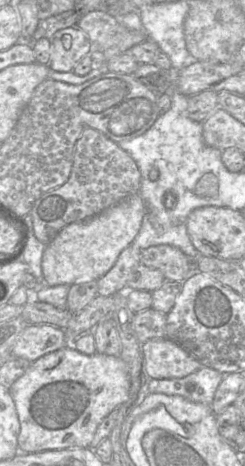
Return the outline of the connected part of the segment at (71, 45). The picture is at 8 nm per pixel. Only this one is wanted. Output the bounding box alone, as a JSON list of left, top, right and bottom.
[49,27,91,72]

